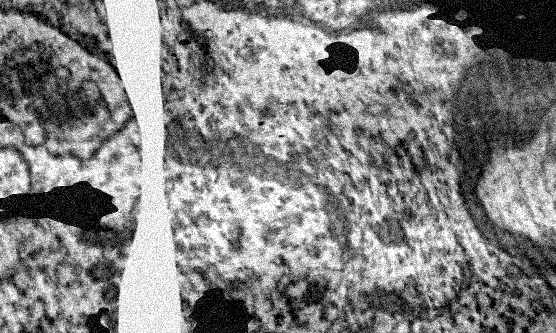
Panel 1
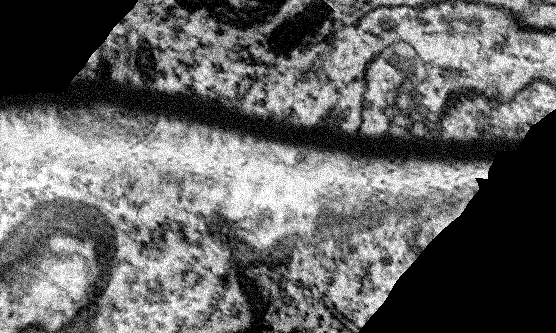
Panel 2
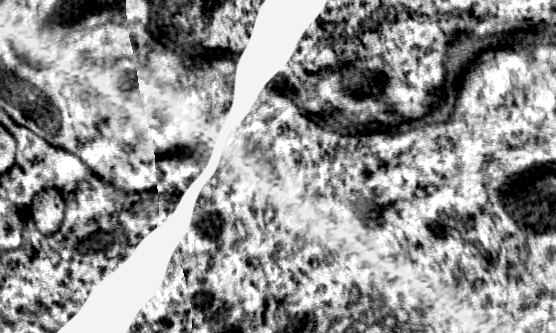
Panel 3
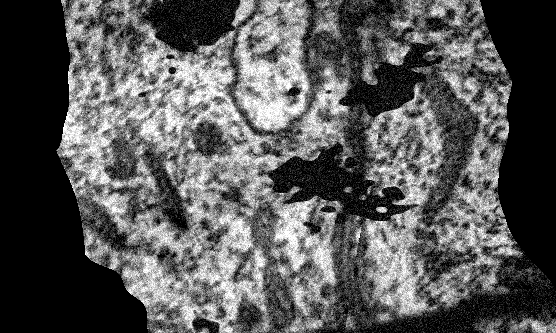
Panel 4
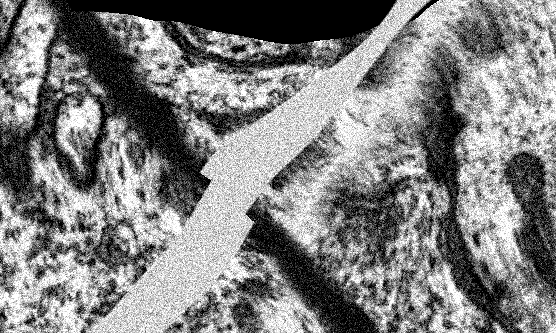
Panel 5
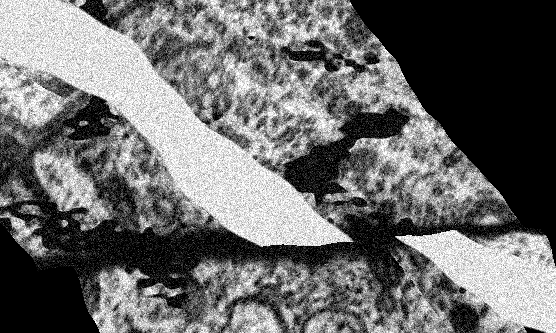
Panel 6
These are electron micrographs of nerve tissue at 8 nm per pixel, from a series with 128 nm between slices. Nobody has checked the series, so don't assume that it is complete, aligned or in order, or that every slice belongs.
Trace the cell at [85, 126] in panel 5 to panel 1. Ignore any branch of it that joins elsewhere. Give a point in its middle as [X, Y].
[7, 179]

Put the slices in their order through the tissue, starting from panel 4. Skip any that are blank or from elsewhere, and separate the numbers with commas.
4, 3, 2, 1, 6, 5

